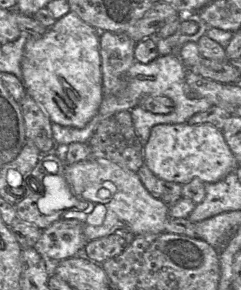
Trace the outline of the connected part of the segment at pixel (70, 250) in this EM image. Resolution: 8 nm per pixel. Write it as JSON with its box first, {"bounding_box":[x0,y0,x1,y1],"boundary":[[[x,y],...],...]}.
{"bounding_box":[34,218,92,261],"boundary":[[[61,218],[42,230],[34,248],[48,261],[62,261],[83,254],[86,244],[90,241],[92,240],[87,240],[84,236],[83,226],[78,220]]]}

